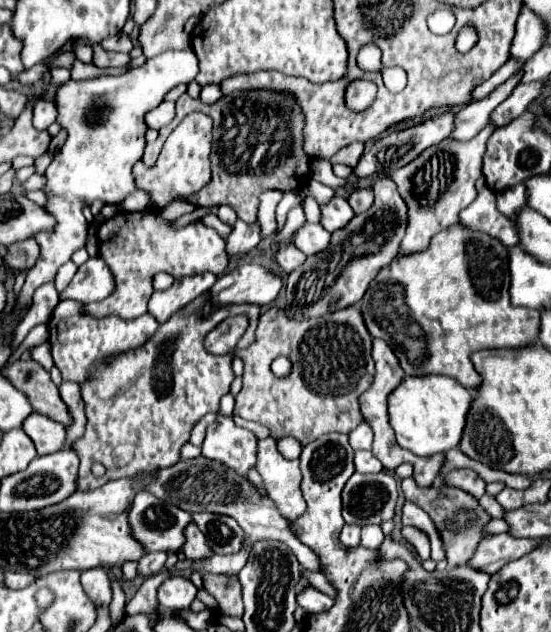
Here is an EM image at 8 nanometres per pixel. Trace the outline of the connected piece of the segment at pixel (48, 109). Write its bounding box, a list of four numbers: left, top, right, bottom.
[33,99,57,129]

